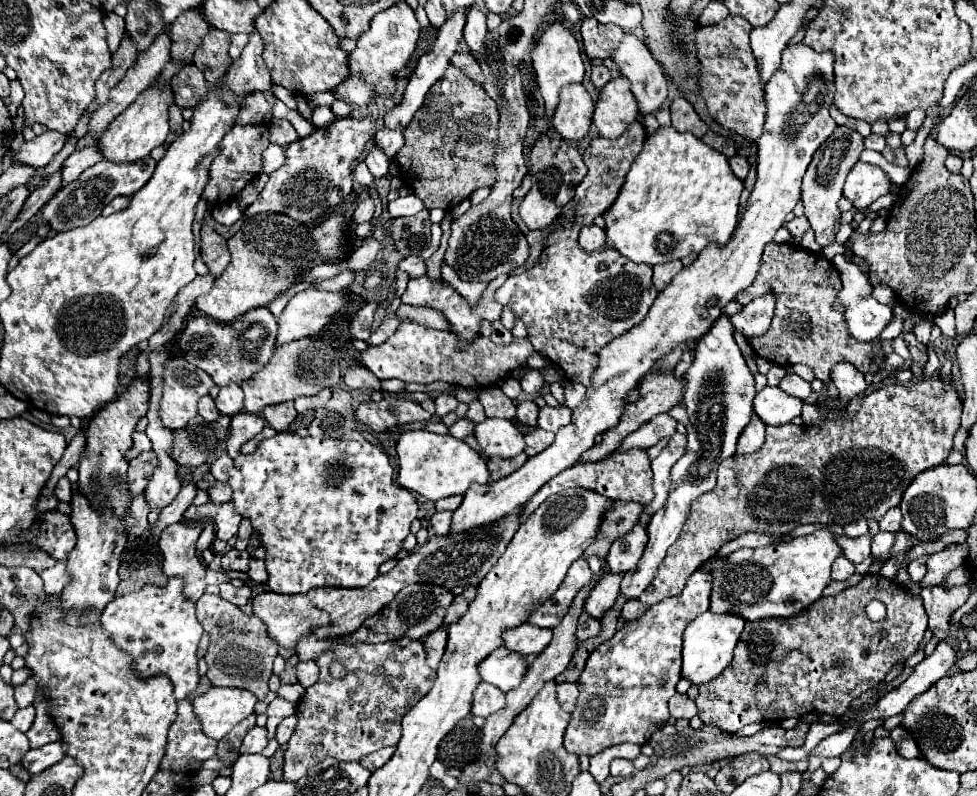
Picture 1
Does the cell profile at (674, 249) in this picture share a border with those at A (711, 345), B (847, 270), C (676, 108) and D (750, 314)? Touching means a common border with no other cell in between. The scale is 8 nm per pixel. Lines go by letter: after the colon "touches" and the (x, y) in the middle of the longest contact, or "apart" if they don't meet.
A: apart
B: apart
C: touches (685, 131)
D: apart

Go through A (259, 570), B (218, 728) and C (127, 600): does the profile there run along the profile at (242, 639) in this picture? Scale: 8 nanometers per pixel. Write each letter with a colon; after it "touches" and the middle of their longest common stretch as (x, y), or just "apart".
A: apart
B: touches (239, 688)
C: touches (197, 618)

